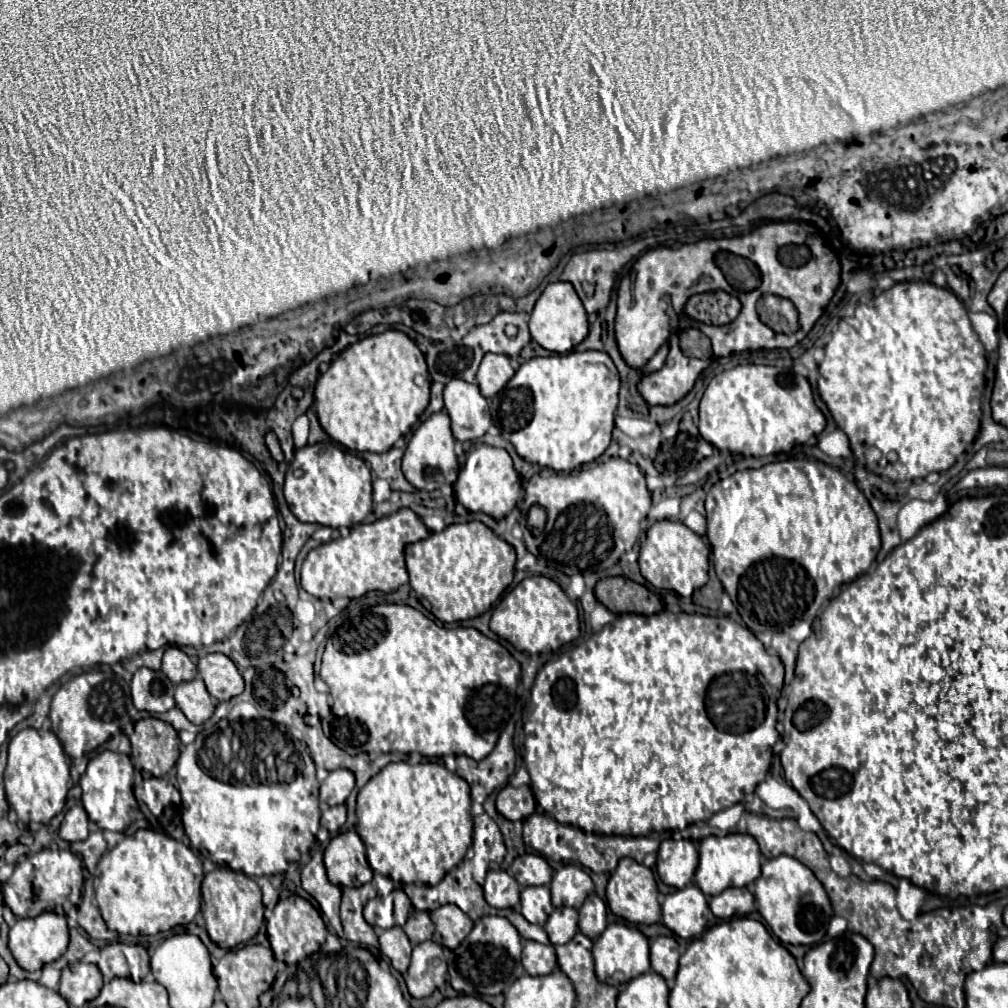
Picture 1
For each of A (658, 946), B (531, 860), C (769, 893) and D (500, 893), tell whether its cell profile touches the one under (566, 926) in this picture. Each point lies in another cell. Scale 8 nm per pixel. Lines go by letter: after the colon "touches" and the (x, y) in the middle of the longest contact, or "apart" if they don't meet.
A: apart
B: apart
C: apart
D: apart

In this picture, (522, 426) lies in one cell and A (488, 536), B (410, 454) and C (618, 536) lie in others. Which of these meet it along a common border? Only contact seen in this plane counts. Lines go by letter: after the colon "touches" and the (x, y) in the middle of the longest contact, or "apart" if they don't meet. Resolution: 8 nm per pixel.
A: apart
B: apart
C: touches (576, 467)

